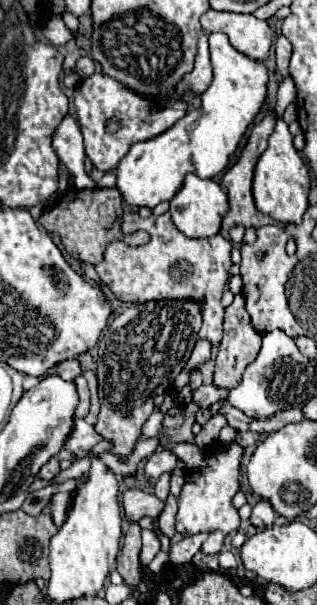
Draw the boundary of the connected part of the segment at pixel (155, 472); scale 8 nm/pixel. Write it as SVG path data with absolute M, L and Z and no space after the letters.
M157 450L153 452L149 458L147 458L147 464L143 468L145 472L145 478L147 478L147 484L149 486L155 486L155 482L159 480L159 476L167 470L175 468L175 454L167 452L167 450Z

